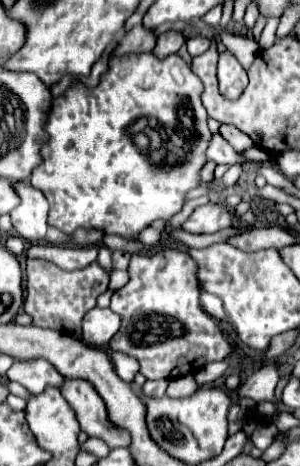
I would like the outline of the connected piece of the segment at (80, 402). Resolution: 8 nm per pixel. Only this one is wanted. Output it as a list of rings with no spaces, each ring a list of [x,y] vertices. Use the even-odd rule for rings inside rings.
[[[64,379],[64,387],[60,393],[74,409],[80,429],[88,437],[98,437],[106,441],[108,447],[128,447],[128,433],[114,427],[106,417],[106,405],[102,397],[96,393],[92,383],[84,379]]]

